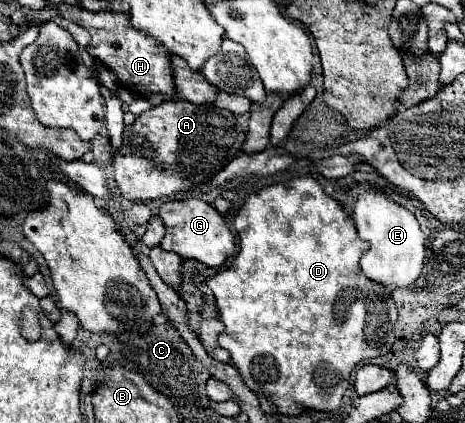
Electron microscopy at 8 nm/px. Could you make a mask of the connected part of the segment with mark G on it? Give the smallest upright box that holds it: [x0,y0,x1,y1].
[159,197,235,267]

